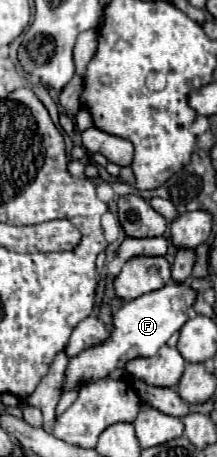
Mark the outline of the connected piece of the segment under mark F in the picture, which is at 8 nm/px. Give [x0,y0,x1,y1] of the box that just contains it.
[65,281,197,389]

